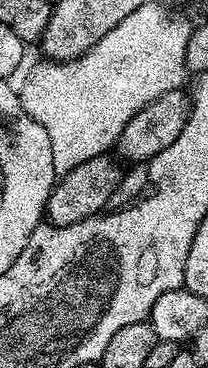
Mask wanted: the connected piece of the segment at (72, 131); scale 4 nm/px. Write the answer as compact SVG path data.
M123 17L115 29L109 30L90 51L84 51L78 59L68 61L41 61L41 64L19 87L21 107L47 133L51 143L53 174L60 177L66 171L91 161L91 157L108 152L123 133L123 127L161 94L182 86L187 76L185 50L191 27L133 27L129 17Z

